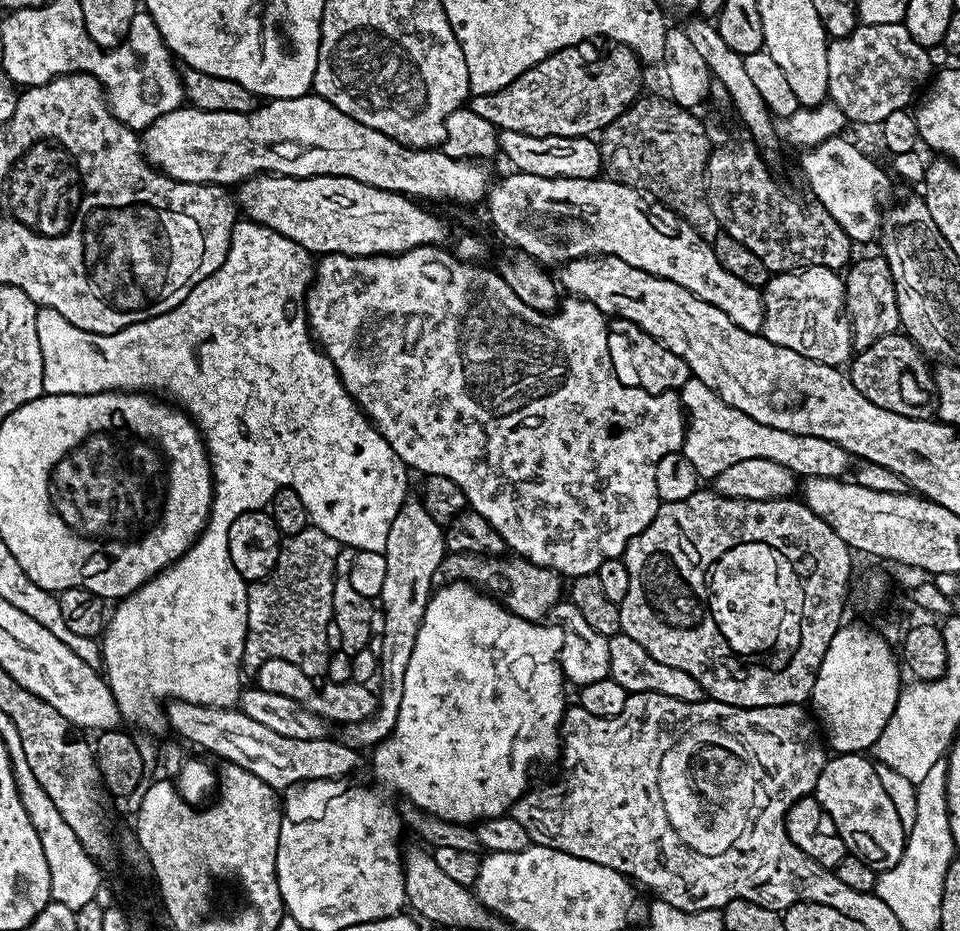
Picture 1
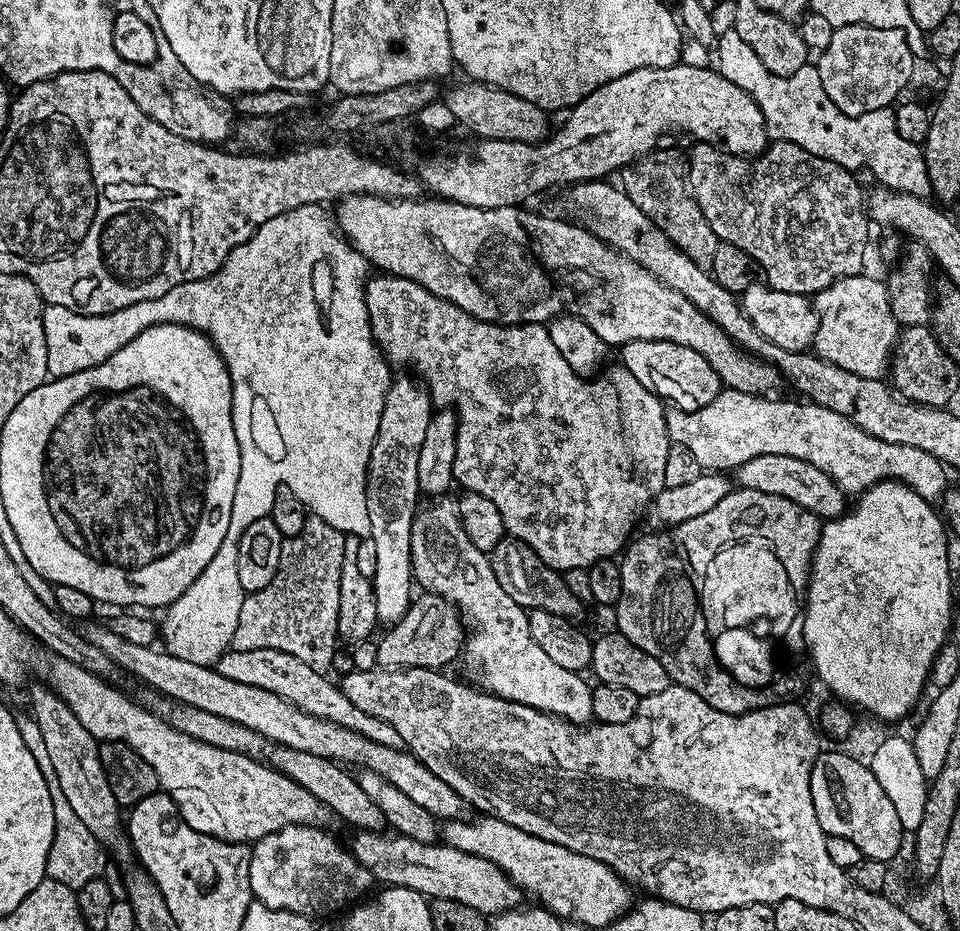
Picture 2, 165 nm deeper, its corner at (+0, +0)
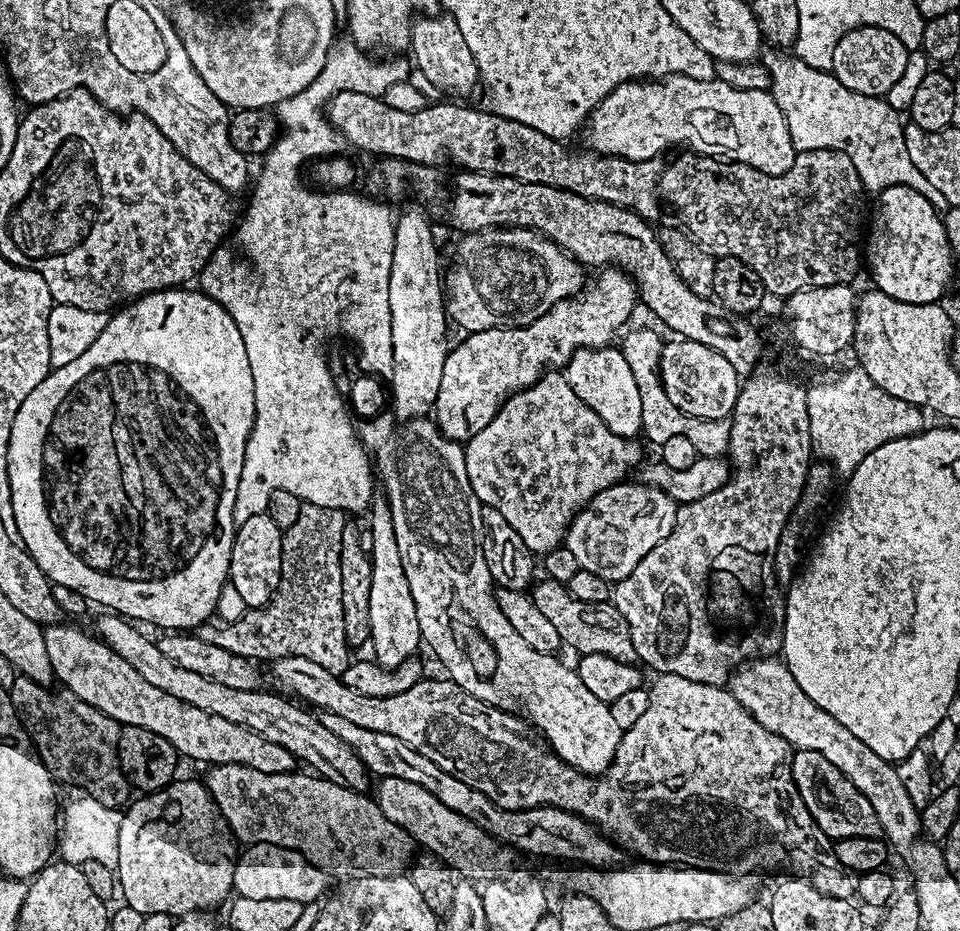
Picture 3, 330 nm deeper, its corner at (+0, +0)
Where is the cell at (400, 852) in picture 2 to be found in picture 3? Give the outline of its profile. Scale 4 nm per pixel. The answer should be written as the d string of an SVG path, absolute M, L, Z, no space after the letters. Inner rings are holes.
M217 764L207 769L206 787L228 823L233 837L245 845L273 844L279 848L289 848L305 856L314 866L325 870L337 868L340 872L352 872L353 877L398 876L411 865L414 842L410 834L406 834L402 826L390 822L390 818L382 814L371 795L343 788L329 780L323 780L321 776L303 771L262 774L262 770L250 770L250 766Z

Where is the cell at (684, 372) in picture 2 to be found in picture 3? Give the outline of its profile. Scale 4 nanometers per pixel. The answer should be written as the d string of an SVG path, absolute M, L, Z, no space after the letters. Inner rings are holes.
M672 338L660 355L660 382L670 402L688 416L699 420L728 420L738 402L742 378L718 350L710 350L702 342Z

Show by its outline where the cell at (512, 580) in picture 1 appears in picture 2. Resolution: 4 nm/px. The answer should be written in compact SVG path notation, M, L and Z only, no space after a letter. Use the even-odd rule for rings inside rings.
M435 594L417 595L406 614L385 632L388 633L381 640L375 641L376 662L382 668L447 669L447 664L461 655L466 639L459 612L451 602Z

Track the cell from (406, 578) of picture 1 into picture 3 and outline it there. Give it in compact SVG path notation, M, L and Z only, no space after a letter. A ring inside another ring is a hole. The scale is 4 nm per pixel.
M615 266L605 267L601 272L604 273L602 273L593 284L591 281L587 287L577 292L574 298L563 300L561 304L554 305L549 312L542 314L534 323L527 324L525 328L491 328L490 330L482 330L481 332L469 332L463 337L465 340L462 341L457 348L455 345L455 347L449 351L448 357L446 358L446 366L442 366L442 382L438 386L438 398L436 399L434 409L434 423L447 440L467 442L474 434L478 434L478 430L486 430L488 423L496 417L496 411L506 403L509 396L520 391L521 388L529 388L531 384L538 382L544 376L545 372L563 369L570 362L572 355L580 348L603 348L611 345L613 341L615 341L612 339L615 338L616 331L631 318L632 311L638 308L638 293L632 277L629 276L627 272Z

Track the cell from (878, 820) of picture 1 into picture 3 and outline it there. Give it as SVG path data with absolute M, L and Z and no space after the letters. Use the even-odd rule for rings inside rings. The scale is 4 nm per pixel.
M795 749L792 753L792 777L798 786L798 794L802 794L802 802L806 802L806 810L814 818L814 822L824 831L829 841L835 842L842 838L866 838L880 836L878 814L874 814L874 806L866 802L866 798L822 754L814 750Z

